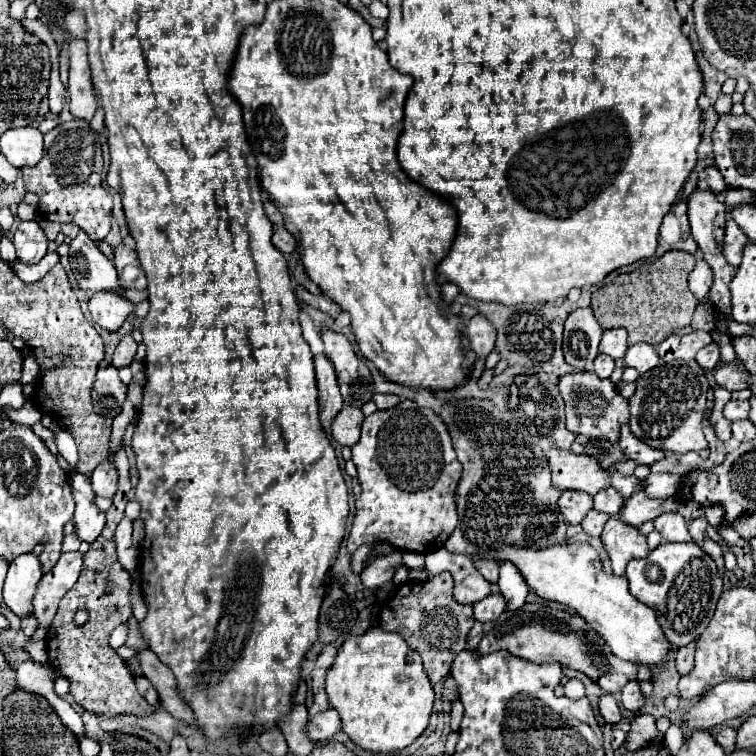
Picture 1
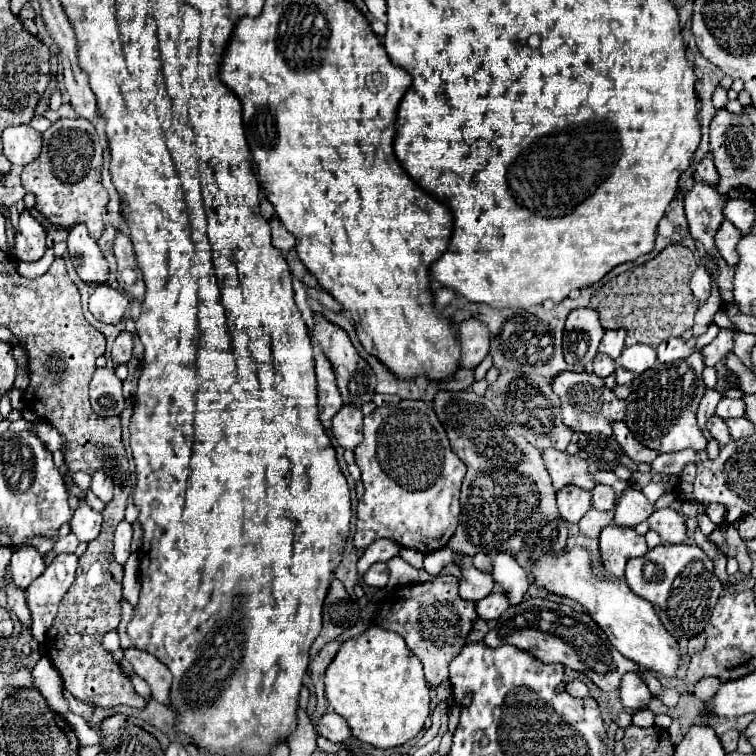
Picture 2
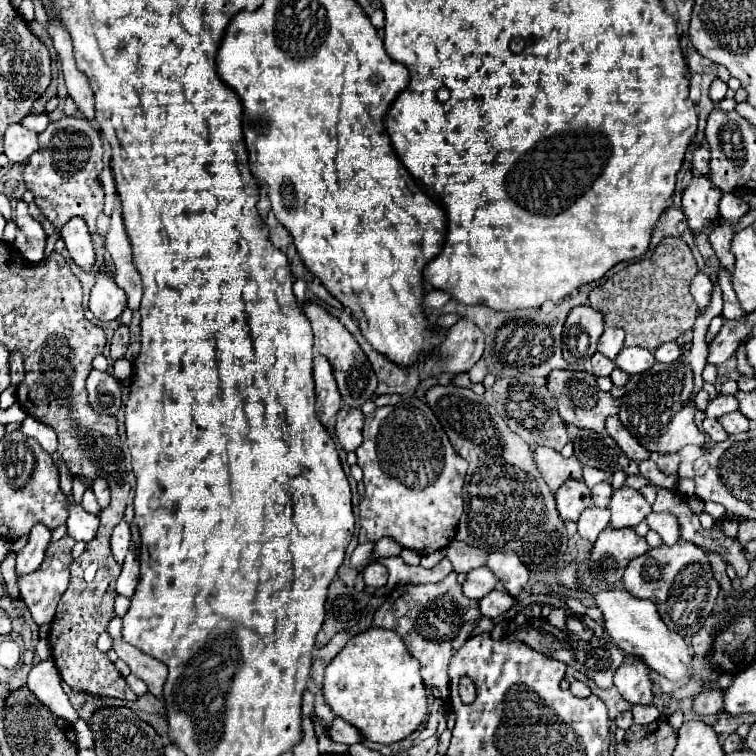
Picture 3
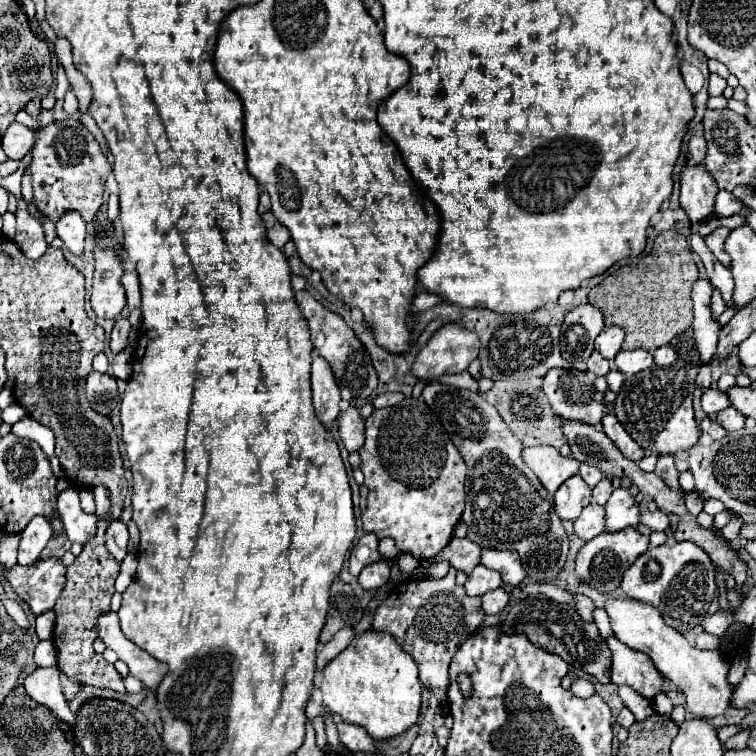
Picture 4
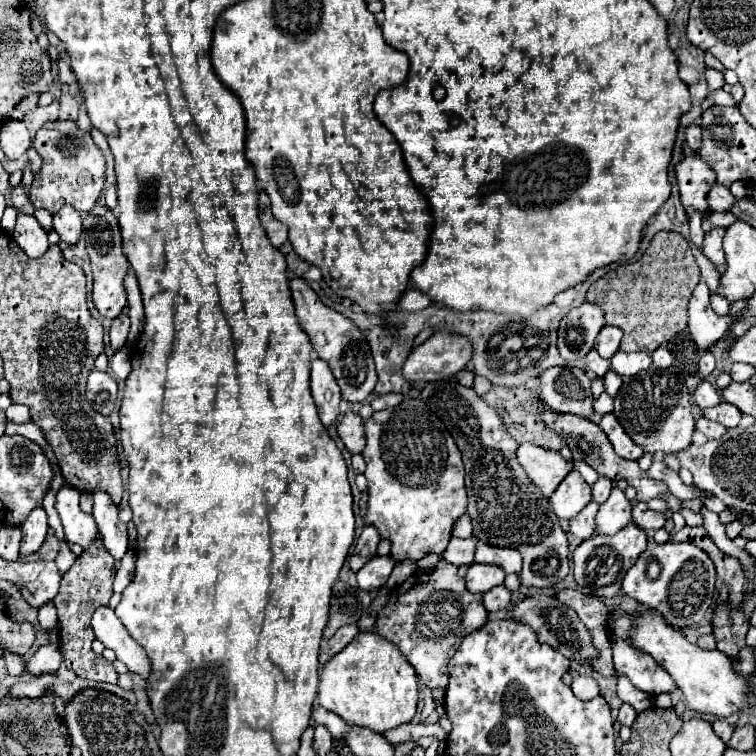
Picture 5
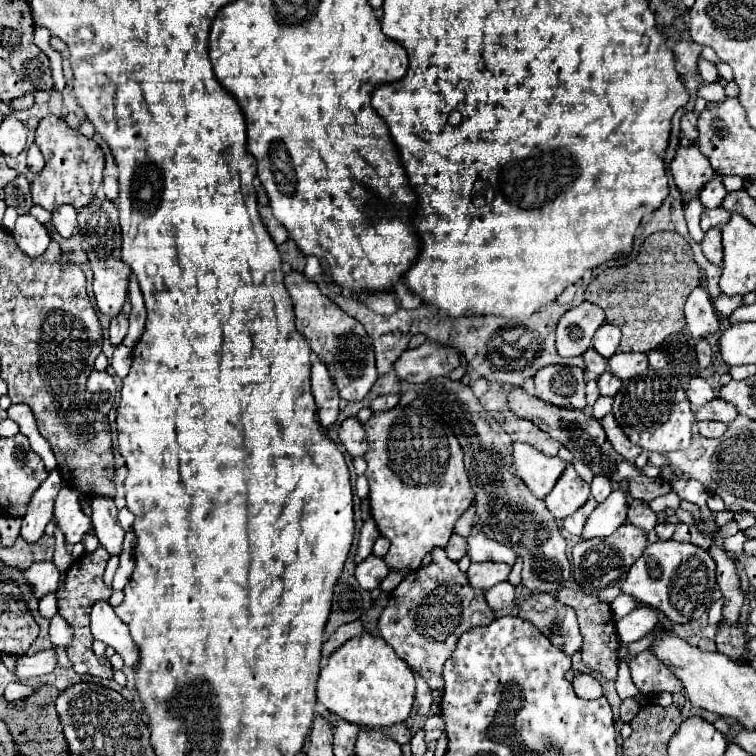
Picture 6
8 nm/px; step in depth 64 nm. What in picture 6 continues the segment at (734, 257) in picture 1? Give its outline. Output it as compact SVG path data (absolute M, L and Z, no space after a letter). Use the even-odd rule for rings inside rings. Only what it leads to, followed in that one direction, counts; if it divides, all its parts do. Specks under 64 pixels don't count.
M710 228L702 240L702 252L712 264L722 264L722 234L720 228Z

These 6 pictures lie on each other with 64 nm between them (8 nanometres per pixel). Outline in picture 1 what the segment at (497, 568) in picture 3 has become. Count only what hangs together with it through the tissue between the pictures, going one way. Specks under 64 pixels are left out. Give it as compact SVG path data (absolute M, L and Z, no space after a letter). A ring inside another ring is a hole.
M504 562L500 566L498 586L506 600L506 610L520 610L526 604L526 596L530 590L526 586L526 580L522 580L522 574L510 562Z

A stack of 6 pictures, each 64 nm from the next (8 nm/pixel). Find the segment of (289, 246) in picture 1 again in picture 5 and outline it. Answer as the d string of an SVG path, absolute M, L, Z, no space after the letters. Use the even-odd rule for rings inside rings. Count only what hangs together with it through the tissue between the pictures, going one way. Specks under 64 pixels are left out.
M264 210L260 216L262 216L262 224L264 224L264 230L266 230L270 242L276 248L280 248L288 240L288 228L282 222L278 222L274 216L270 216L270 210Z

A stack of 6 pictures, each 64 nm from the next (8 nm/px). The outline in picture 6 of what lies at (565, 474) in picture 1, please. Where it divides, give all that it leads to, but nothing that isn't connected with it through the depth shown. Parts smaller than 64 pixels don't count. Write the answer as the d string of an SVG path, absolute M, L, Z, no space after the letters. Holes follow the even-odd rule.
M514 444L514 466L520 478L528 484L534 496L544 498L554 488L556 480L562 476L564 466L568 462L560 460L558 456L546 456L544 452L536 450L530 444Z

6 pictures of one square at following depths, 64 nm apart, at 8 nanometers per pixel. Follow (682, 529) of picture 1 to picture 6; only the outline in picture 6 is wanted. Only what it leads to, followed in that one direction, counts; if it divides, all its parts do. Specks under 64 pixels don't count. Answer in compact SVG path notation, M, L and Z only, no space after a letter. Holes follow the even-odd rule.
M634 500L628 510L628 522L642 528L644 532L650 532L658 524L658 516L652 512L652 508L646 502Z

